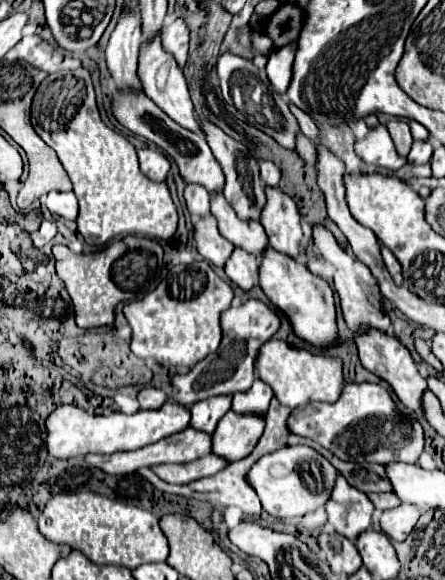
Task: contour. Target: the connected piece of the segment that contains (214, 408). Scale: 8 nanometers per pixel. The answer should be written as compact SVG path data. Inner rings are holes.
M213 396L209 400L197 402L189 408L189 412L191 412L189 426L213 434L219 418L223 414L227 414L229 408L231 408L231 396Z

